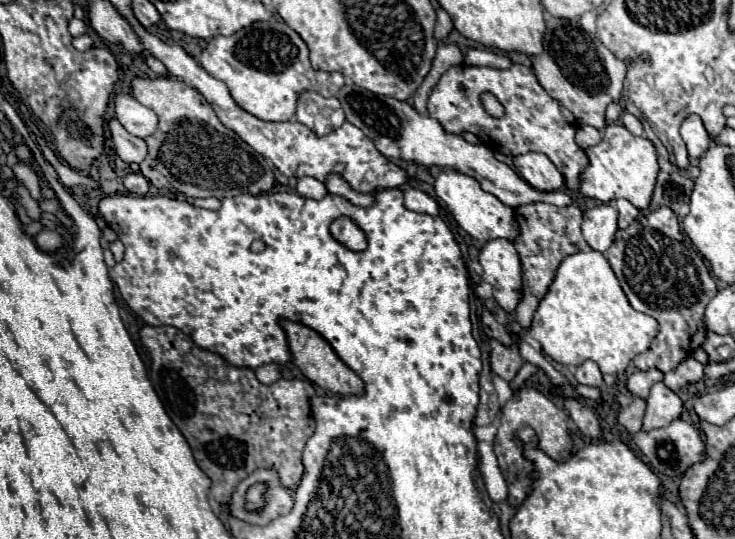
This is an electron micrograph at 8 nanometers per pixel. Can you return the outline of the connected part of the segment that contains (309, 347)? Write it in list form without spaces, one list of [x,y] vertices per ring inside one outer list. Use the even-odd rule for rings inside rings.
[[[282,320],[280,324],[288,334],[294,364],[302,370],[302,374],[312,384],[316,384],[324,390],[330,390],[332,394],[340,394],[340,396],[360,396],[360,394],[364,394],[364,382],[360,382],[360,378],[338,358],[338,354],[332,350],[332,346],[316,330],[304,326],[304,324],[298,324],[298,322],[290,322],[290,320]]]

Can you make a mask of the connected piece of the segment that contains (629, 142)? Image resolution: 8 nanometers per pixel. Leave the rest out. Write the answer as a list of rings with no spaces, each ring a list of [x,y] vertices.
[[[610,124],[604,130],[604,138],[600,144],[586,150],[590,166],[582,172],[580,192],[588,198],[596,198],[600,202],[612,202],[626,198],[638,210],[648,210],[656,176],[658,176],[658,154],[654,144],[648,138],[630,134],[622,124]]]

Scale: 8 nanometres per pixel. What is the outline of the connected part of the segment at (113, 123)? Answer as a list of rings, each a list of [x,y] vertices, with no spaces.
[[[110,120],[110,132],[112,132],[112,142],[116,148],[116,154],[126,162],[126,164],[140,164],[146,156],[148,156],[148,148],[146,142],[142,138],[136,138],[132,134],[128,134],[124,130],[124,126],[120,126],[118,120]]]

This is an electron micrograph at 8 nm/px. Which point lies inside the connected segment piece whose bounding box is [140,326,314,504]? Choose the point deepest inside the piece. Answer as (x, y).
(234, 424)

